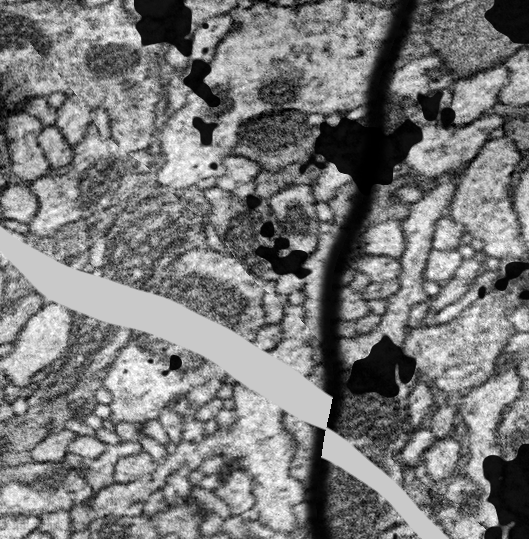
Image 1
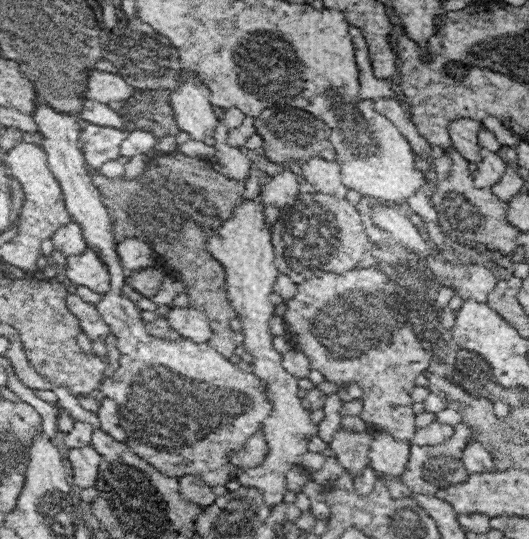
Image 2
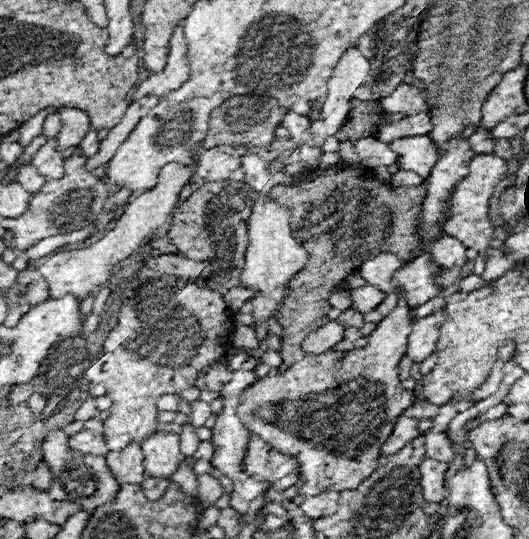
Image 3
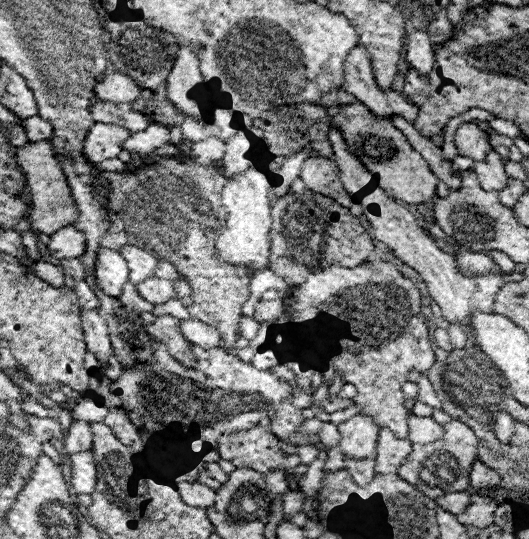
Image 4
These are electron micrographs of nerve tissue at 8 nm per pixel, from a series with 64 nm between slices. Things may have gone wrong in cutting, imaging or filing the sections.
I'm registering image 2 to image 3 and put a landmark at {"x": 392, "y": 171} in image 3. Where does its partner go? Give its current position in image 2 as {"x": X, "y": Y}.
{"x": 125, "y": 160}

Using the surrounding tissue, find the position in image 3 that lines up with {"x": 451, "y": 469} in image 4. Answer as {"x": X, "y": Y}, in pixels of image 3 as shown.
{"x": 66, "y": 480}

